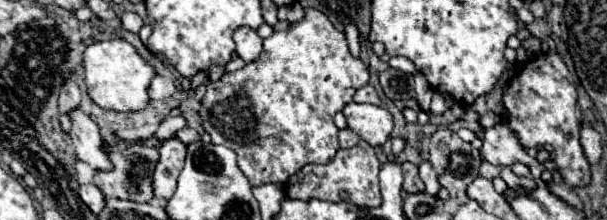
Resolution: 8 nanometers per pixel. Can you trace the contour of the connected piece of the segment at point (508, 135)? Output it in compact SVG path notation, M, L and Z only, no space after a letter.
M497 123L495 127L485 131L481 155L485 161L501 167L513 165L517 161L525 163L531 169L531 177L535 179L539 179L545 171L545 167L535 157L527 155L527 151L521 147L521 143L517 143L517 137L509 127L505 127L505 123Z

